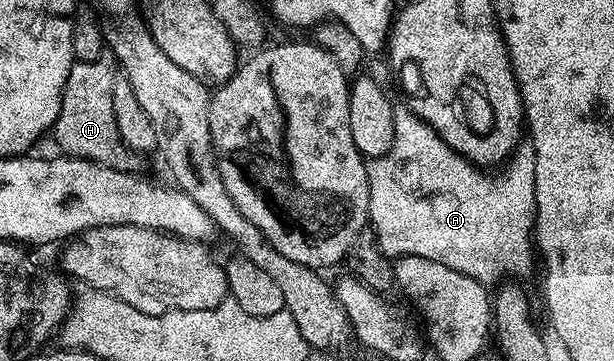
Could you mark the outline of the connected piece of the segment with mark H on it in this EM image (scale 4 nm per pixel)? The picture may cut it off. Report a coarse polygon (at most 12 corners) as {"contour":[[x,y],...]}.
{"contour":[[75,61],[52,135],[63,155],[127,169],[116,66]]}

